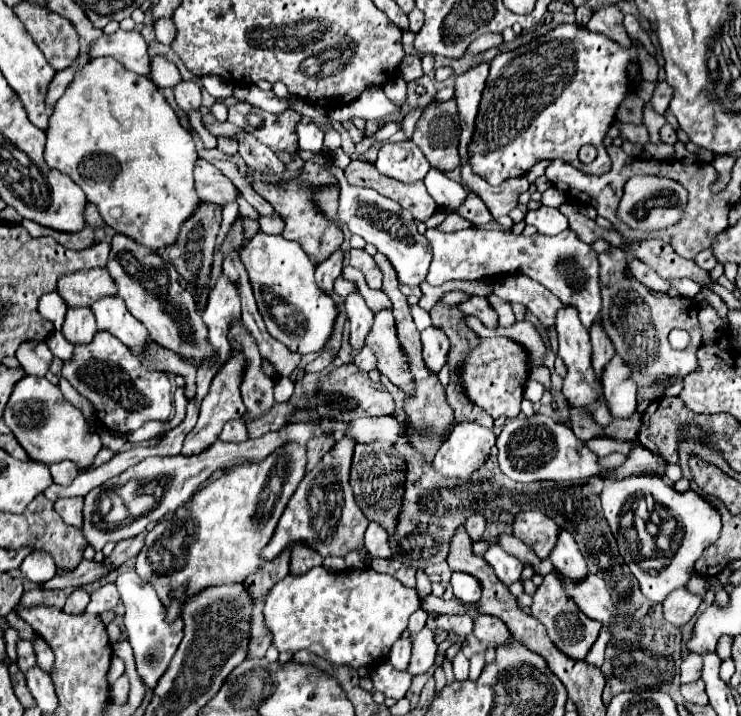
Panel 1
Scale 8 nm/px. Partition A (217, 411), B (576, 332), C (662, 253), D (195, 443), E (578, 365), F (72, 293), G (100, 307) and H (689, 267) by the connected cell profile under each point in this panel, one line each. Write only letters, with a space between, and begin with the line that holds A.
A D
B E
C H
F
G

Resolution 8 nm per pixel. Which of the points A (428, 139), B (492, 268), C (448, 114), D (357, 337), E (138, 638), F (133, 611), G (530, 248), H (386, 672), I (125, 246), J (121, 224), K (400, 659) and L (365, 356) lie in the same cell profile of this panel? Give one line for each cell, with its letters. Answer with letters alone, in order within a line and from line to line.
A C
B G
D
E F
H
I
J
K
L

